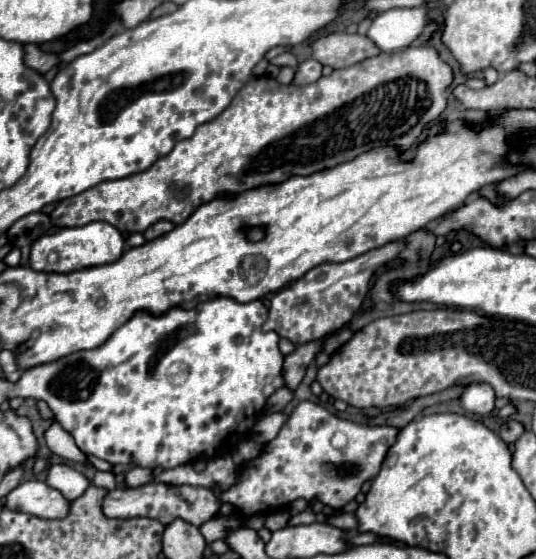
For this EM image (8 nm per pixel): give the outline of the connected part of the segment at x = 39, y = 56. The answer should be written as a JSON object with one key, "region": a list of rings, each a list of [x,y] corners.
{"region":[[[25,45],[25,63],[37,69],[39,73],[47,73],[51,67],[59,65],[61,59],[55,53],[45,55],[45,51],[41,51],[37,45]]]}

